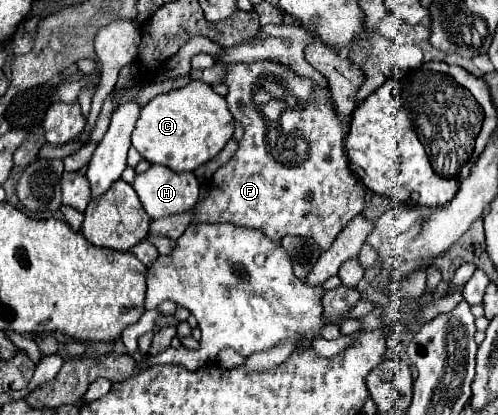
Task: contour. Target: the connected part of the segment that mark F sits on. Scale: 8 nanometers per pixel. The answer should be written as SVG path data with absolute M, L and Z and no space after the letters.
M239 62L225 68L223 84L227 86L227 104L235 120L245 128L239 148L231 160L213 174L209 196L197 206L193 222L231 222L237 226L257 228L265 236L279 240L285 236L309 236L321 250L329 250L337 234L361 214L365 200L365 186L353 178L343 154L341 122L333 114L333 100L327 90L313 86L309 78L297 78L293 72L277 62Z

